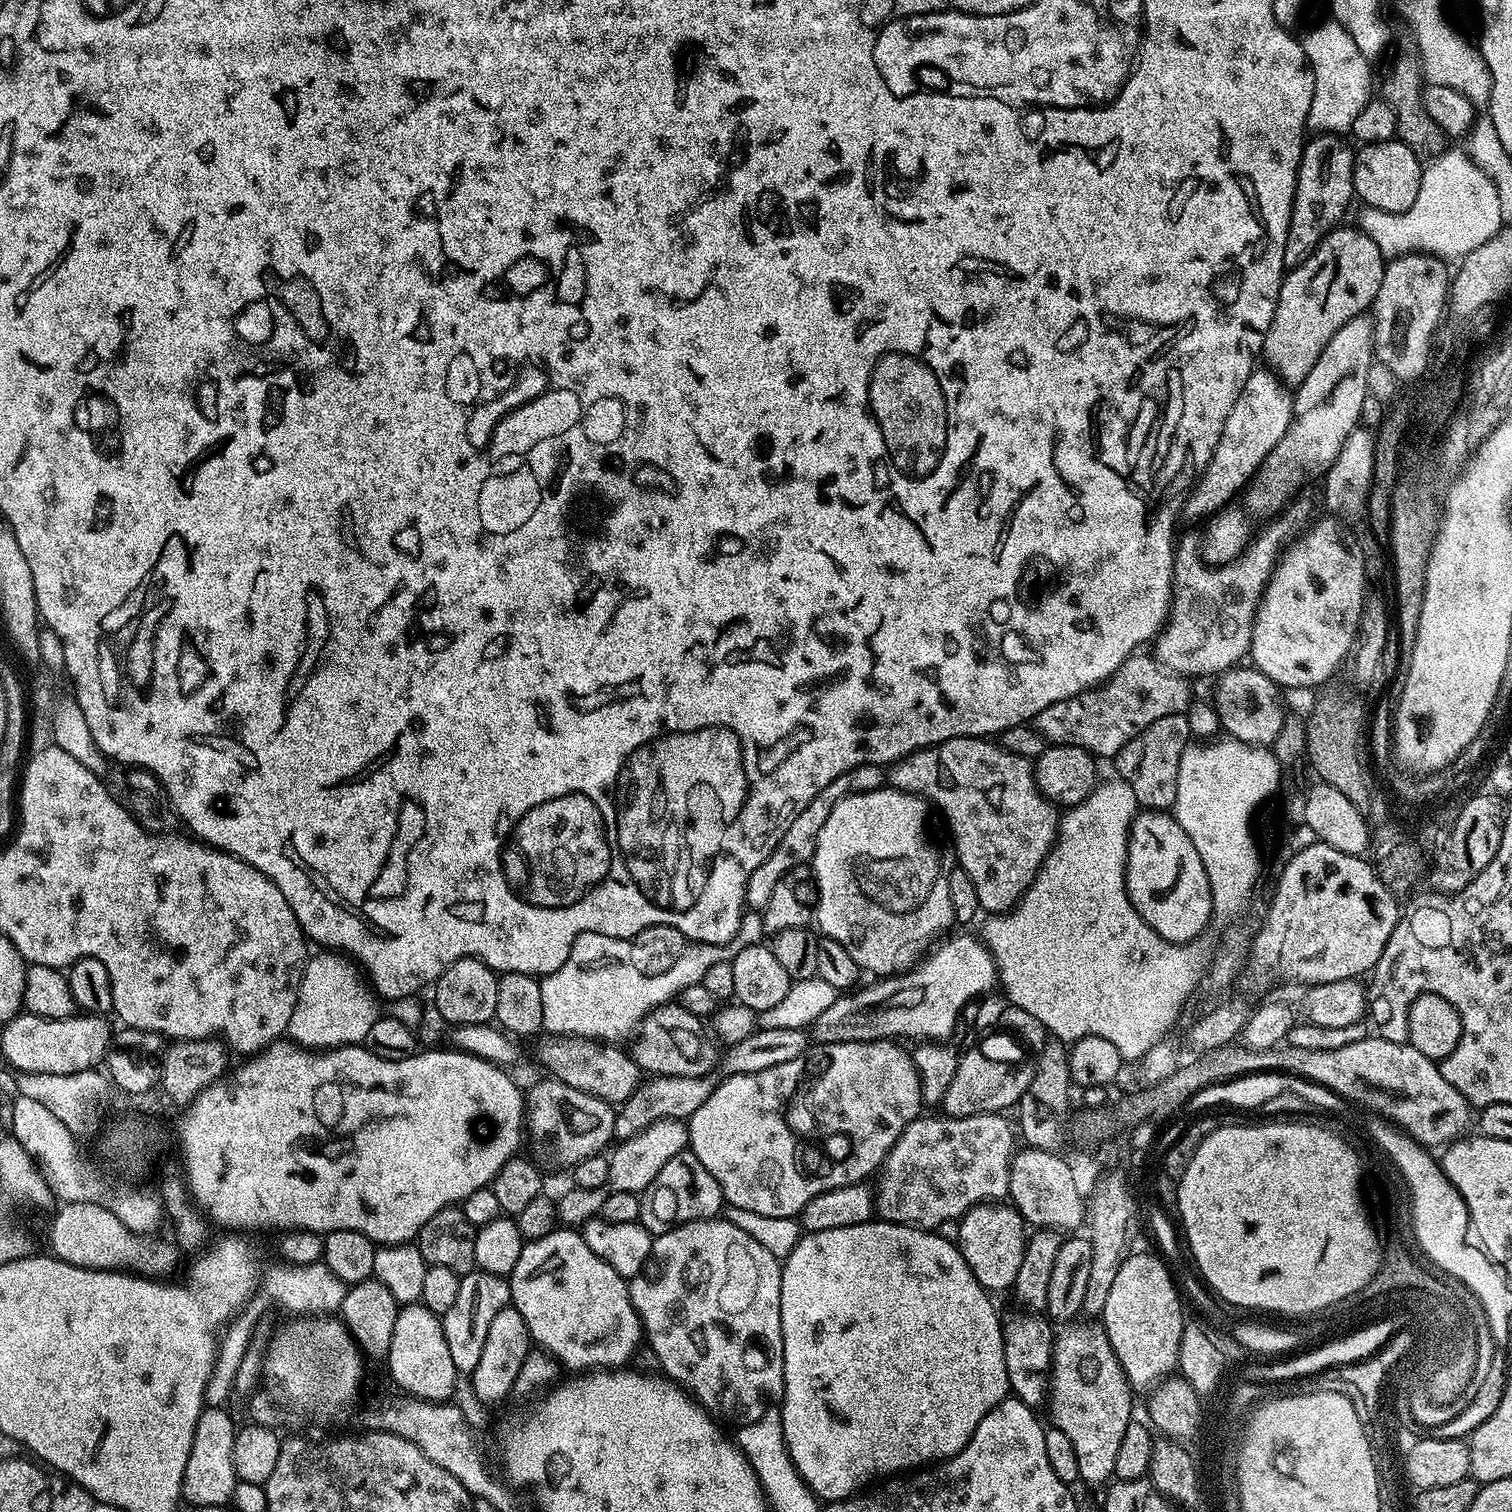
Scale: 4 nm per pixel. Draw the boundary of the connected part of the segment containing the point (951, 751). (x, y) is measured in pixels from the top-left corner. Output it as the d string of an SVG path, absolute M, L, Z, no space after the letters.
M959 736L900 757L887 769L886 780L899 792L922 796L944 811L952 831L952 844L956 847L955 863L966 870L970 882L974 882L978 902L985 913L999 914L1016 906L1039 874L1058 831L1057 809L1038 790L1033 761L1010 754L991 739Z

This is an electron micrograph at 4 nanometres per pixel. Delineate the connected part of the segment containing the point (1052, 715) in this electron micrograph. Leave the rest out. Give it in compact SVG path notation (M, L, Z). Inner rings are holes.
M1133 654L1116 673L1112 688L1105 683L1087 688L1076 696L1054 706L1046 706L1034 718L1034 727L1049 745L1073 744L1086 749L1097 758L1115 758L1120 750L1155 719L1168 714L1187 713L1194 692L1188 689L1185 677L1171 672L1151 655Z

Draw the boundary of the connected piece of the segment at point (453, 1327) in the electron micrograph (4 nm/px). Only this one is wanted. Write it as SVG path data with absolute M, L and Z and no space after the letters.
M467 1272L460 1277L458 1295L454 1306L446 1310L444 1315L444 1333L446 1346L450 1346L450 1358L454 1362L457 1373L471 1374L482 1358L482 1346L486 1343L486 1333L490 1330L490 1321L498 1315L498 1310L509 1307L512 1290L509 1281L502 1276L489 1272Z

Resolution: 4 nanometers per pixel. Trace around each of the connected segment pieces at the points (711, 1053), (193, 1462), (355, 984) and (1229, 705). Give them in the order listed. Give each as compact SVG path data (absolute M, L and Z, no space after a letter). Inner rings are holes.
M678 1002L660 1004L653 1008L640 1021L634 1032L635 1036L636 1041L633 1042L632 1048L630 1047L630 1055L633 1062L640 1067L641 1073L651 1074L653 1077L702 1076L711 1073L717 1067L717 1045L705 1021L690 1014L690 1010L686 1010Z
M221 1406L219 1408L205 1407L198 1418L198 1426L194 1426L194 1442L190 1442L190 1458L186 1458L186 1474L182 1474L182 1486L180 1487L181 1497L185 1501L189 1500L196 1508L220 1508L223 1504L227 1505L232 1499L234 1494L234 1486L236 1485L237 1478L234 1474L234 1438L236 1437L236 1430L238 1427L237 1421L232 1421L232 1416L227 1412L227 1407Z
M335 950L317 952L320 952L317 956L316 953L309 955L308 965L300 979L300 993L287 1035L300 1047L309 1050L363 1045L366 1034L370 1034L370 1026L374 1026L374 1022L380 1019L381 1009L376 1009L377 1001L370 993L369 985L347 955Z
M1237 666L1219 673L1216 684L1214 705L1220 716L1220 728L1233 740L1241 740L1247 744L1272 746L1280 735L1286 717L1286 709L1280 705L1281 689L1266 674L1262 674L1255 666Z

